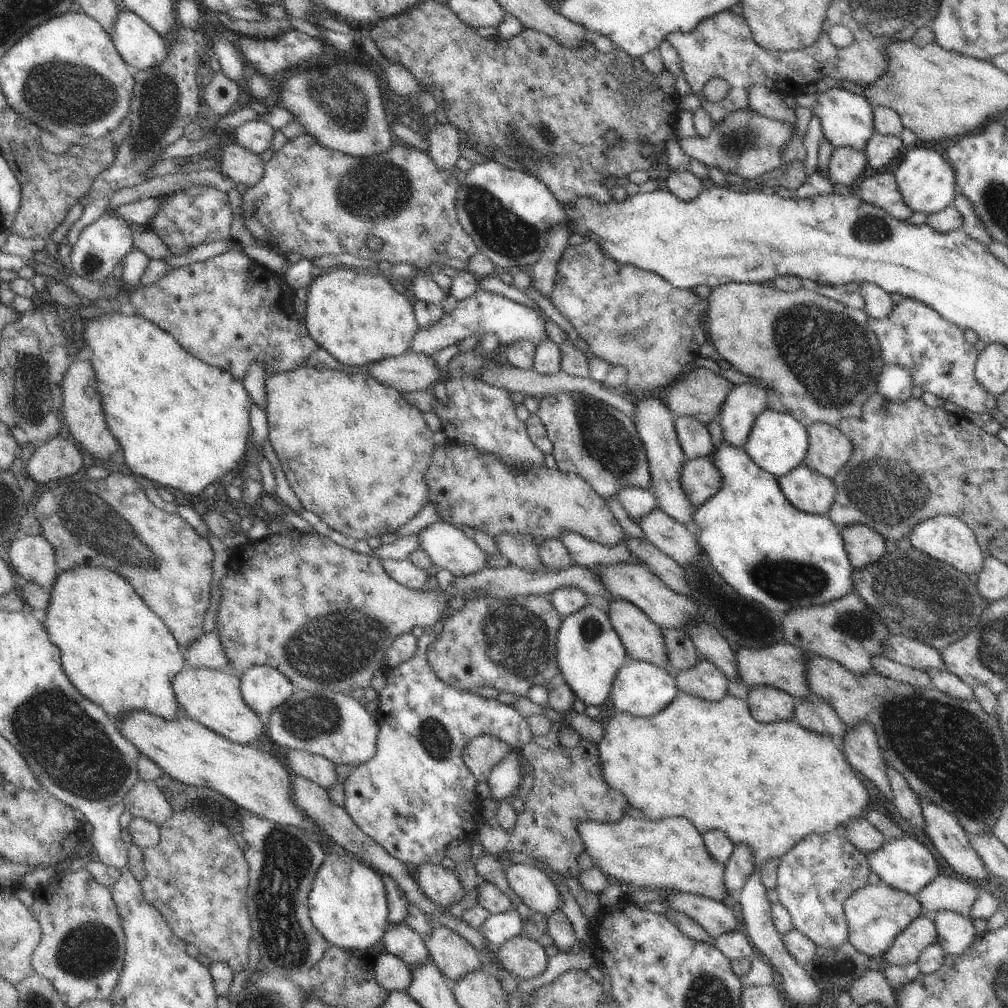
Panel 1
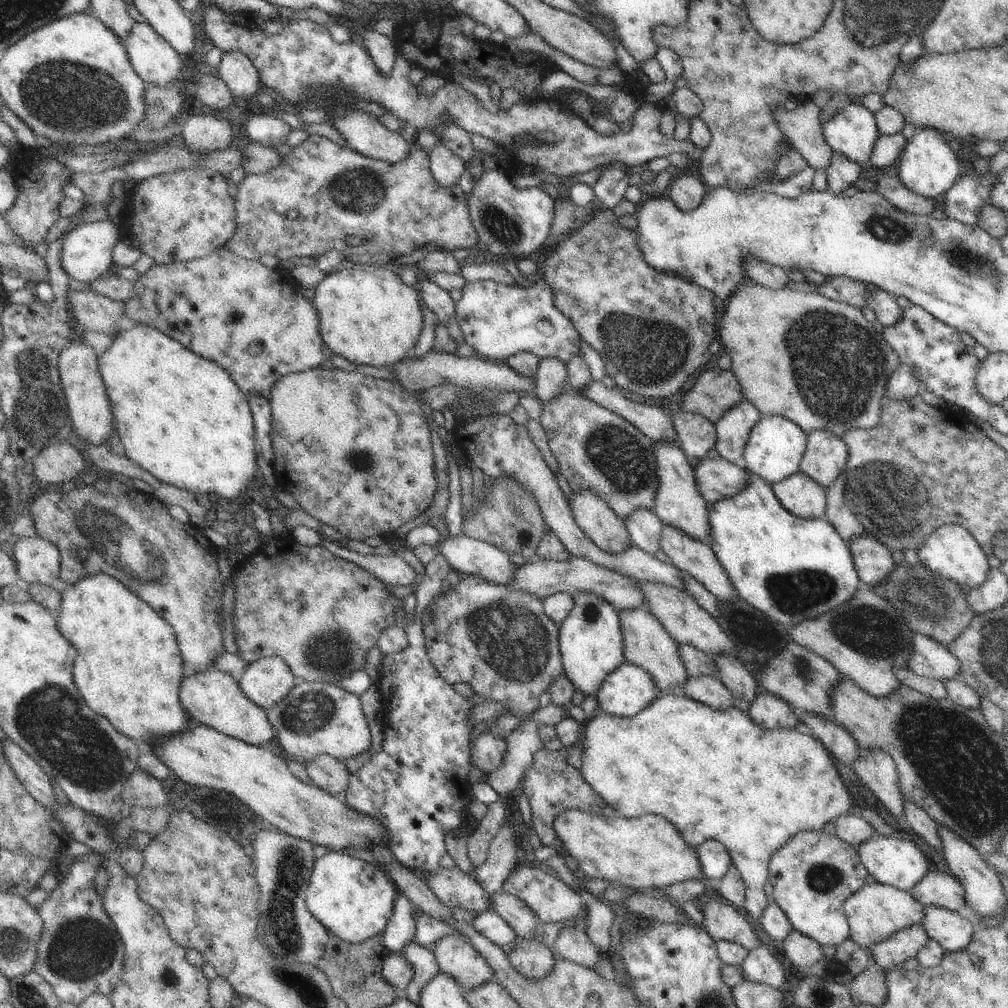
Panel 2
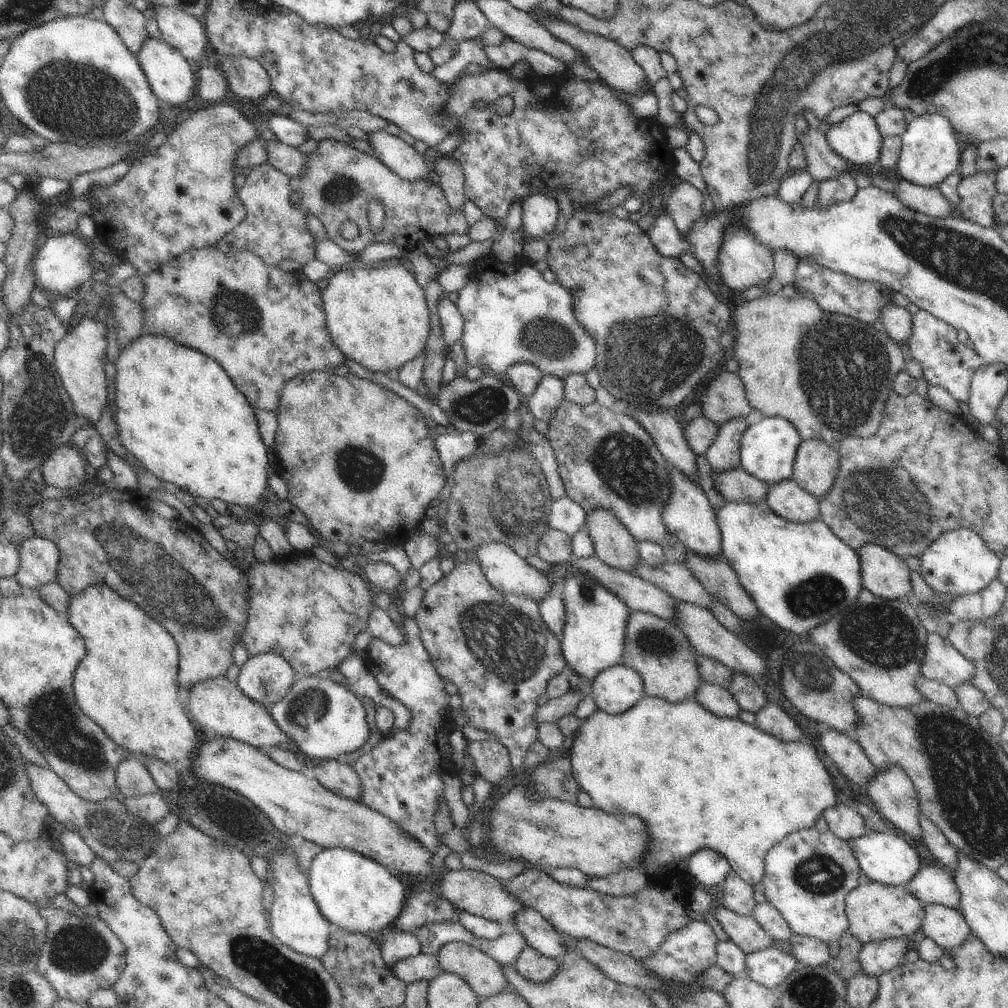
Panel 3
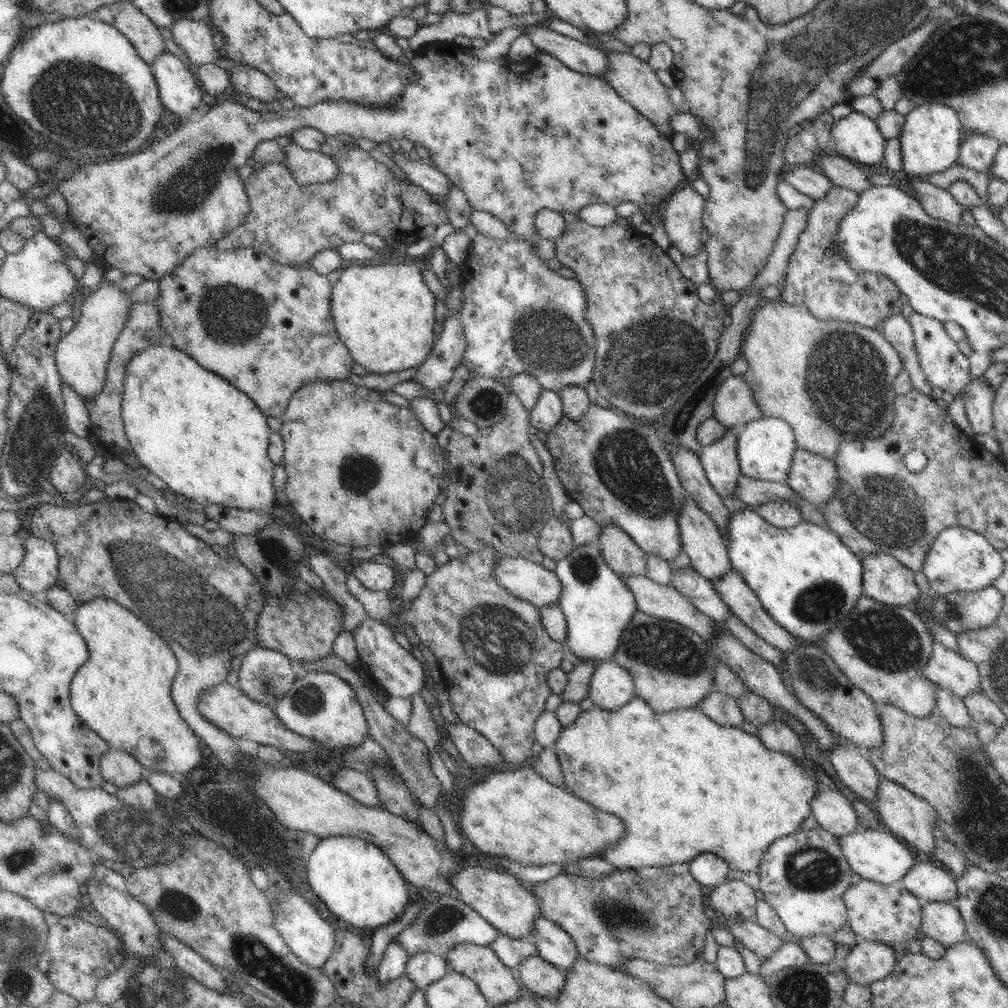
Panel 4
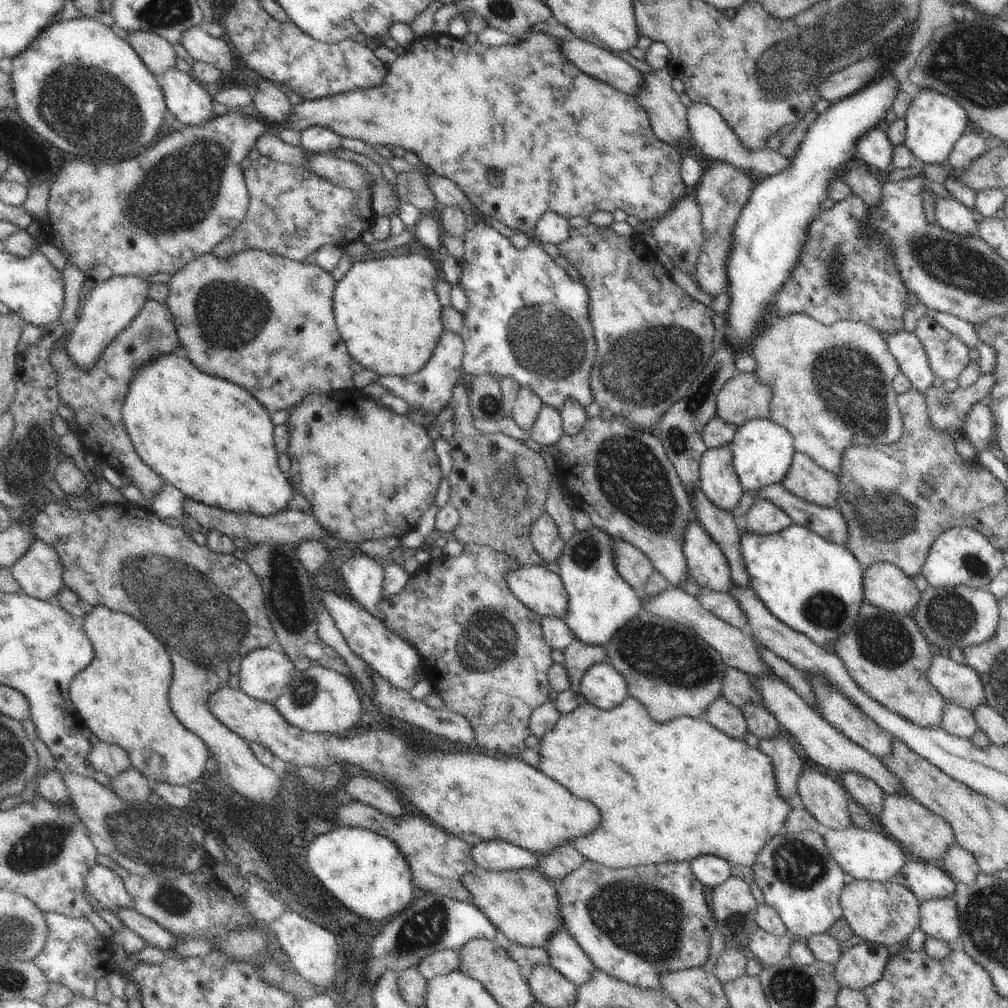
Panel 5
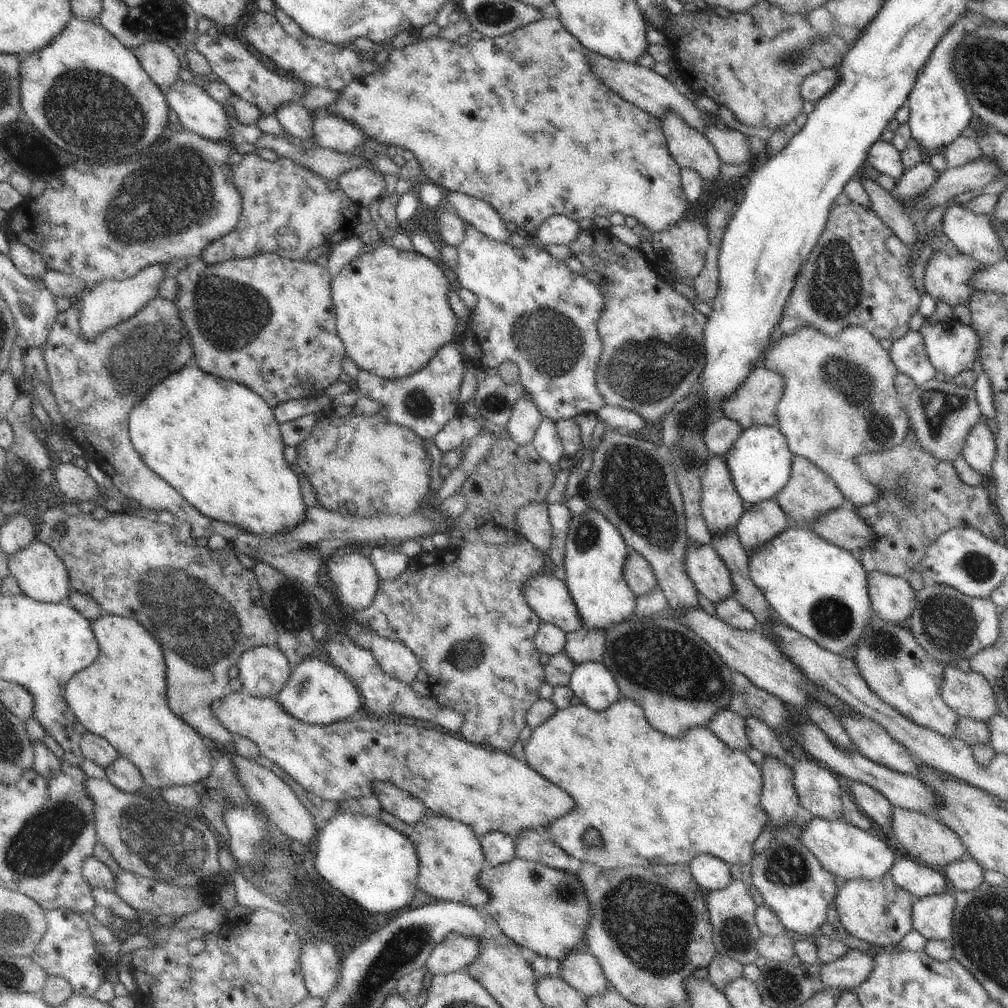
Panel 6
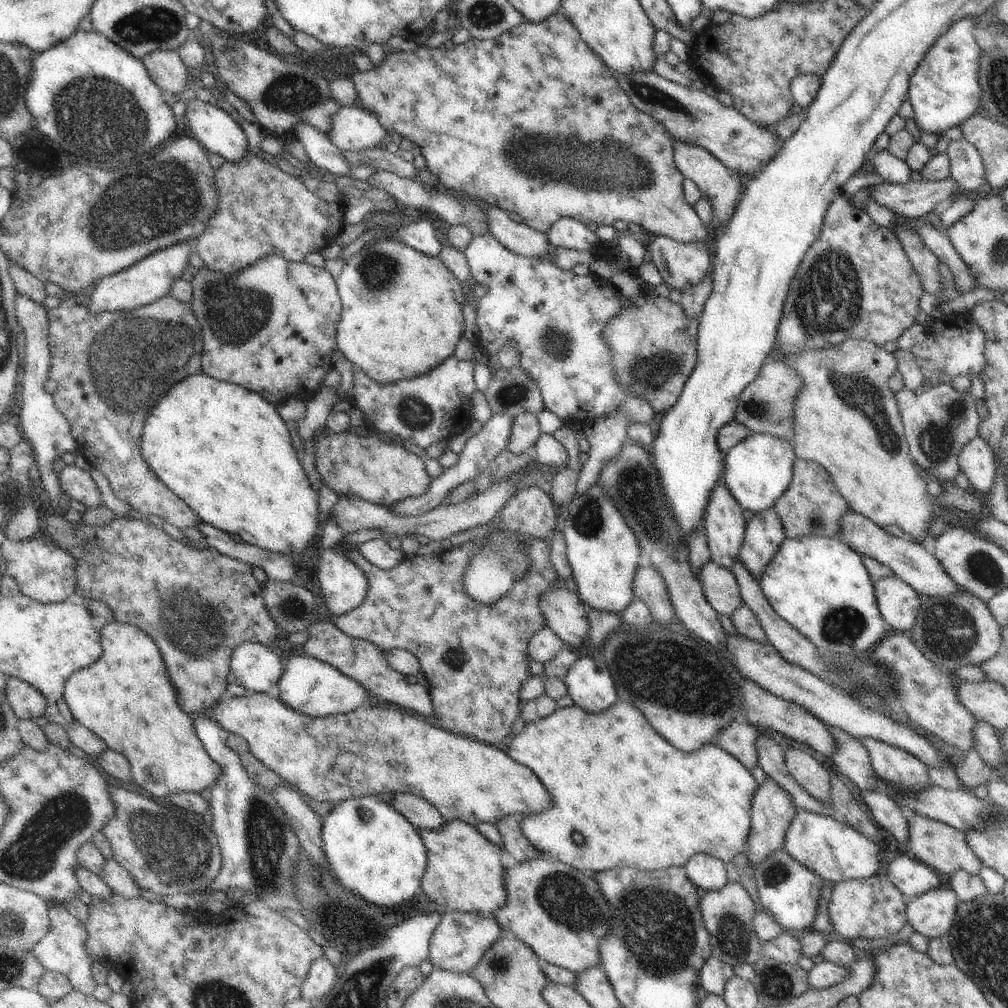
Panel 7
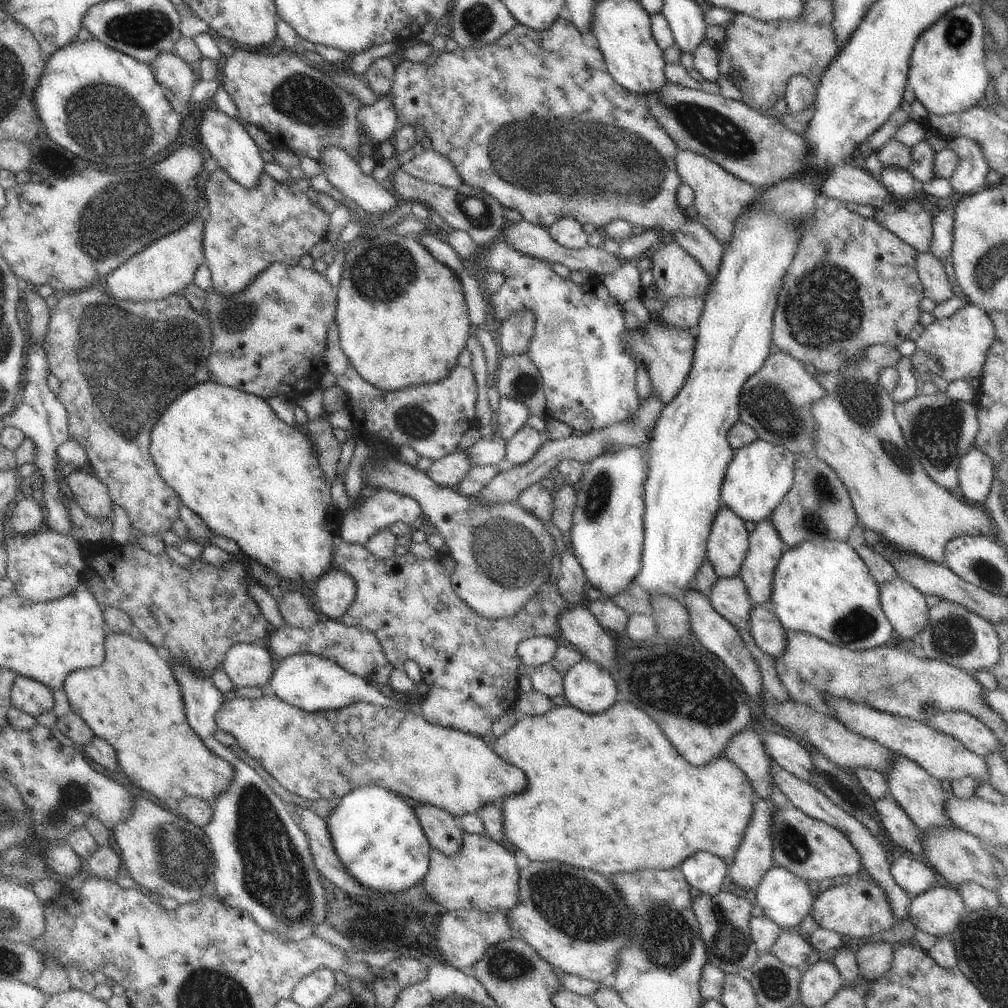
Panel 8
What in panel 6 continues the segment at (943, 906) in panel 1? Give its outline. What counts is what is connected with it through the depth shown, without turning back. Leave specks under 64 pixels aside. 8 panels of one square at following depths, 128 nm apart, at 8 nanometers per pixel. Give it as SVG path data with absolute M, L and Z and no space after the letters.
M906 856L890 868L892 878L900 888L905 888L917 898L944 894L947 878L940 871Z

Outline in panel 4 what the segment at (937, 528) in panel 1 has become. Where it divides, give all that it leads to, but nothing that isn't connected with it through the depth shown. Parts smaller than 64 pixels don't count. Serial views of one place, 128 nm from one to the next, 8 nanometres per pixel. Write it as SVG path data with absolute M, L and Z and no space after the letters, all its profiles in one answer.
M947 527L936 538L934 545L926 556L923 572L930 585L932 595L948 595L949 593L977 592L993 585L1002 575L1004 560L982 534L967 527Z

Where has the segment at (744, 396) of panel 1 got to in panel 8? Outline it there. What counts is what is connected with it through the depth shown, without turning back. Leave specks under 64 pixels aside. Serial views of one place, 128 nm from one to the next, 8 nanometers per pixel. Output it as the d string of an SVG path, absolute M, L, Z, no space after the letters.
M722 504L716 512L708 535L706 556L717 578L730 578L739 574L748 554L750 533L745 521Z

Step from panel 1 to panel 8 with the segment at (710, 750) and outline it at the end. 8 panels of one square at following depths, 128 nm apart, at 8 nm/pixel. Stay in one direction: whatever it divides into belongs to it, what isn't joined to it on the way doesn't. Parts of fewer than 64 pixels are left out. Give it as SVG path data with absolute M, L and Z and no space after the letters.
M631 702L614 703L606 712L588 714L574 708L572 705L553 706L550 712L542 716L526 716L516 721L503 736L493 739L491 747L504 759L504 762L520 767L526 774L528 786L524 794L516 794L503 800L502 816L504 816L504 838L516 846L521 853L523 862L540 861L550 862L560 860L578 868L588 868L600 874L618 874L618 872L632 872L640 868L676 868L680 866L689 856L698 851L708 851L723 859L732 859L742 842L745 830L748 828L753 814L753 802L755 795L754 786L746 778L739 766L732 760L720 754L706 766L693 766L686 758L678 756L670 740L666 742L666 736L662 734L660 726L648 716L643 710L636 708Z

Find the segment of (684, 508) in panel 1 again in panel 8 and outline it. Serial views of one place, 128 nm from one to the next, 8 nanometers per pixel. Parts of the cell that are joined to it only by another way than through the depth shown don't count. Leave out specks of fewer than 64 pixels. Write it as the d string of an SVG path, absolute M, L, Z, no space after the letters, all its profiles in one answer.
M740 575L717 578L710 591L709 600L716 612L720 613L737 631L748 630L750 610L754 606Z

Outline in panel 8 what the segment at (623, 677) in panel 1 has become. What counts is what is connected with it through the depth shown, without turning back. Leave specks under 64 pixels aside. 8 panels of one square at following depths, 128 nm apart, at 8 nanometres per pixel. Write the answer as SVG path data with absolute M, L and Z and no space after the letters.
M582 659L563 675L563 695L574 708L588 714L606 712L617 702L617 684L608 668Z

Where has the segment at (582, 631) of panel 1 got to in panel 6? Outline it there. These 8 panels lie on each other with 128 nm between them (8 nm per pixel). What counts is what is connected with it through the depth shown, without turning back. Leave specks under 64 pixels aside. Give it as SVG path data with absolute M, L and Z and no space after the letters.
M588 508L568 524L565 542L565 585L586 630L608 630L634 616L637 596L624 578L623 567L630 548L617 528L596 510Z

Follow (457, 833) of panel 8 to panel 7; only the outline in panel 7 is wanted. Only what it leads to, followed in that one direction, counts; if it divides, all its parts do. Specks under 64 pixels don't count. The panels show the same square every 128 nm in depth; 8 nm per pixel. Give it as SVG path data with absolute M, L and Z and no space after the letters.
M408 792L394 793L394 796L388 806L398 810L415 829L436 830L436 828L442 828L446 824L446 818L427 800Z

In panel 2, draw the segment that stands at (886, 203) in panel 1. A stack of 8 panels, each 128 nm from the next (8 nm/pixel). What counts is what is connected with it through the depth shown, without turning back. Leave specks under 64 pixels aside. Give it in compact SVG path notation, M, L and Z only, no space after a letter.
M885 175L879 180L875 192L886 198L893 206L914 215L931 215L939 202L936 198L924 197L909 190L898 176L890 178Z

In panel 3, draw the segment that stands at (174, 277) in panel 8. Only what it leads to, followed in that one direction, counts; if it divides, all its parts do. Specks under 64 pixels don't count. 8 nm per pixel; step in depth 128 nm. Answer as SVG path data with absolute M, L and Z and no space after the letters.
M86 316L68 332L55 348L55 366L66 393L70 396L75 415L91 426L100 420L107 406L107 386L104 366L107 362L107 326L98 318Z

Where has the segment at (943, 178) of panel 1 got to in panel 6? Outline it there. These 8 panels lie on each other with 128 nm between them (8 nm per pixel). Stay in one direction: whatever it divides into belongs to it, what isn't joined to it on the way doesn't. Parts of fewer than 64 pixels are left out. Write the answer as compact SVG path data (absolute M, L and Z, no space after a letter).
M956 24L934 48L926 68L920 71L914 88L908 95L909 119L913 145L918 146L926 155L939 154L943 148L948 148L958 138L972 120L973 112L968 104L968 98L960 86L960 80L954 72L954 54L964 38L964 26Z

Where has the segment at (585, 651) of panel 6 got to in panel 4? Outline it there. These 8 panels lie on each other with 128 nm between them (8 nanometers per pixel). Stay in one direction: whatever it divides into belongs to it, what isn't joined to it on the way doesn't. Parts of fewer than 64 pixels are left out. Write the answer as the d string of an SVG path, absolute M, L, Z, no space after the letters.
M569 655L569 657L574 664L574 669L567 674L567 686L560 696L562 696L563 701L579 704L589 696L589 683L599 663L581 660L573 655Z

